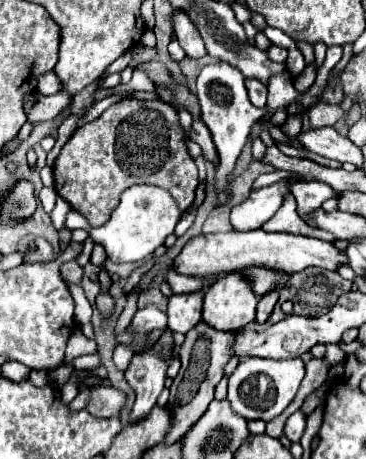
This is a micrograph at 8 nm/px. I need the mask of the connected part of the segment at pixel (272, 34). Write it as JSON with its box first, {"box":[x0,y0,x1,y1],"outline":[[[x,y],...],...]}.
{"box":[263,27,295,47],"outline":[[[265,27],[263,29],[263,35],[271,41],[271,43],[275,43],[275,45],[279,45],[279,47],[289,47],[289,45],[295,45],[295,41],[291,39],[291,37],[287,37],[283,31],[279,31],[279,29],[273,29],[273,27]]]}

